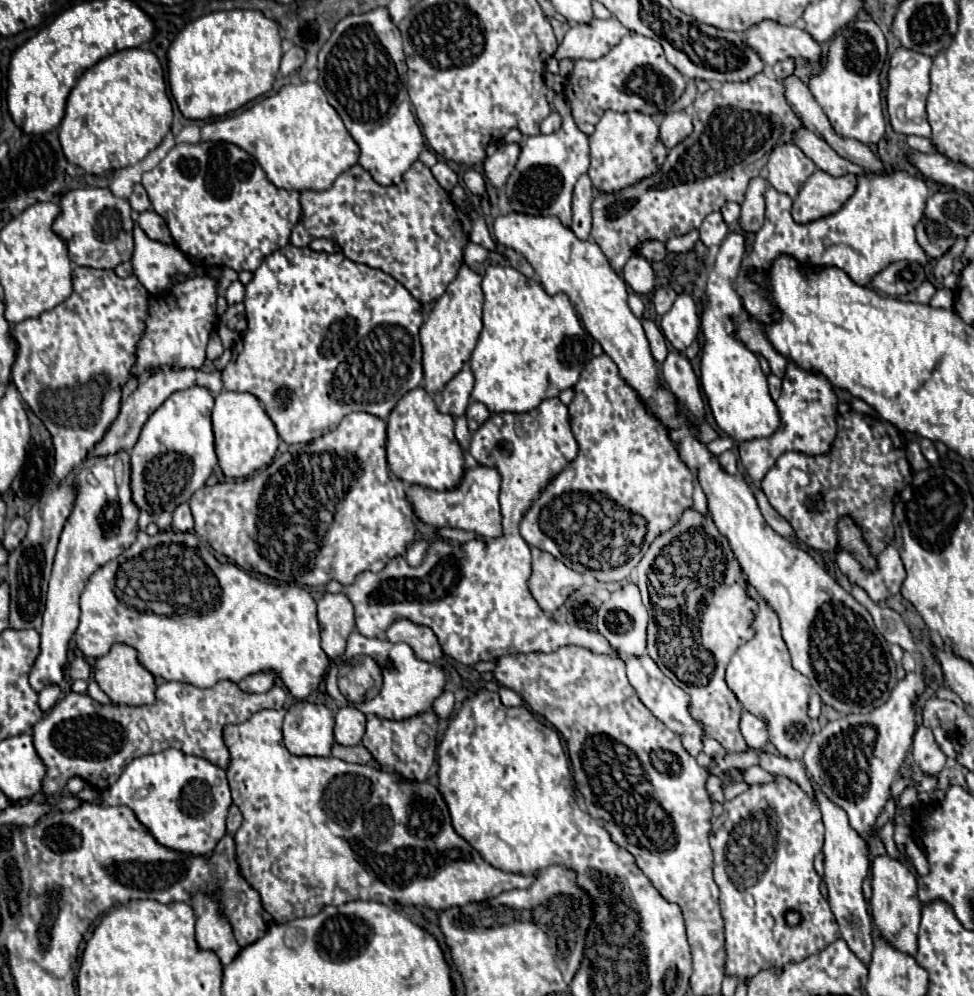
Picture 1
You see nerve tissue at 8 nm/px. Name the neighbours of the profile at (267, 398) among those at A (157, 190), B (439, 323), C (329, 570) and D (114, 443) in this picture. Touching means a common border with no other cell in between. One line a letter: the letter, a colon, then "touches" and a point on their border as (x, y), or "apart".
A: touches (269, 254)
B: touches (421, 349)
C: touches (361, 411)
D: touches (222, 380)

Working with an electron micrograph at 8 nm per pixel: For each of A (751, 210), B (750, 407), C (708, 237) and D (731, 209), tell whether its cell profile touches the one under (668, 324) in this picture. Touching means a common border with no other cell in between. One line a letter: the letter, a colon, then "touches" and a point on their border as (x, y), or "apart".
A: apart
B: touches (699, 320)
C: apart
D: apart

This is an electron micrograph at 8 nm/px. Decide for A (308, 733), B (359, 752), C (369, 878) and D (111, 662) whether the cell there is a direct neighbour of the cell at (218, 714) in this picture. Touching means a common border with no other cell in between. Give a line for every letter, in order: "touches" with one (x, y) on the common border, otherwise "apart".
A: apart
B: apart
C: touches (235, 723)
D: touches (143, 704)

